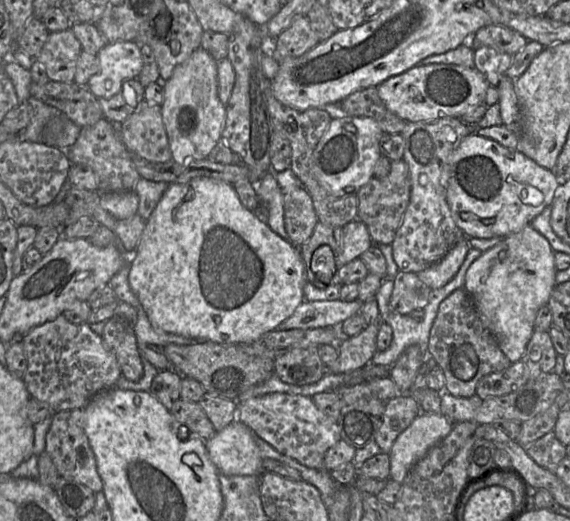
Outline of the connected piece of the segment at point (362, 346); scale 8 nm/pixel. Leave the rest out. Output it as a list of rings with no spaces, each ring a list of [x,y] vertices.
[[[380,318],[367,326],[359,334],[344,339],[338,346],[338,359],[328,372],[333,374],[356,372],[368,363],[372,363],[372,358],[377,352],[376,340],[383,321]]]

